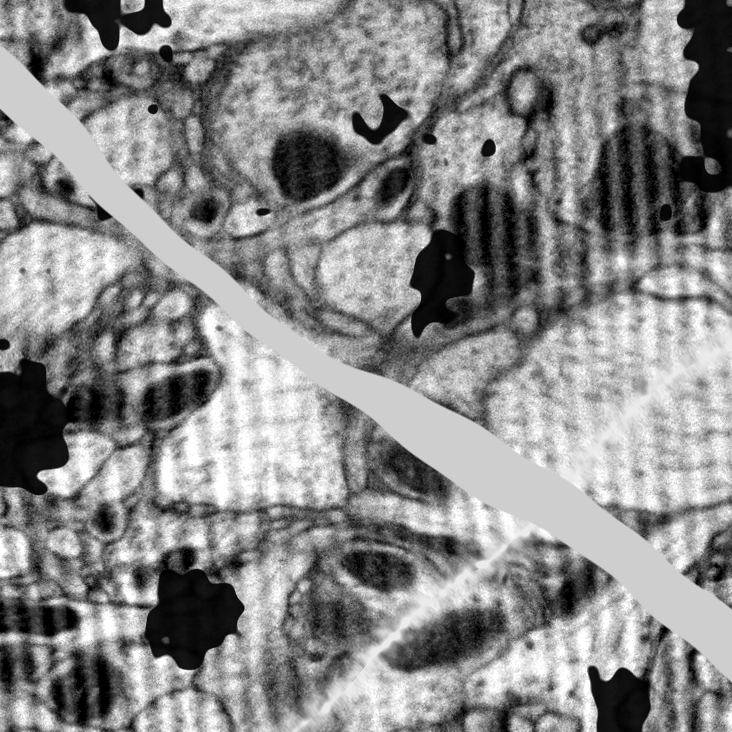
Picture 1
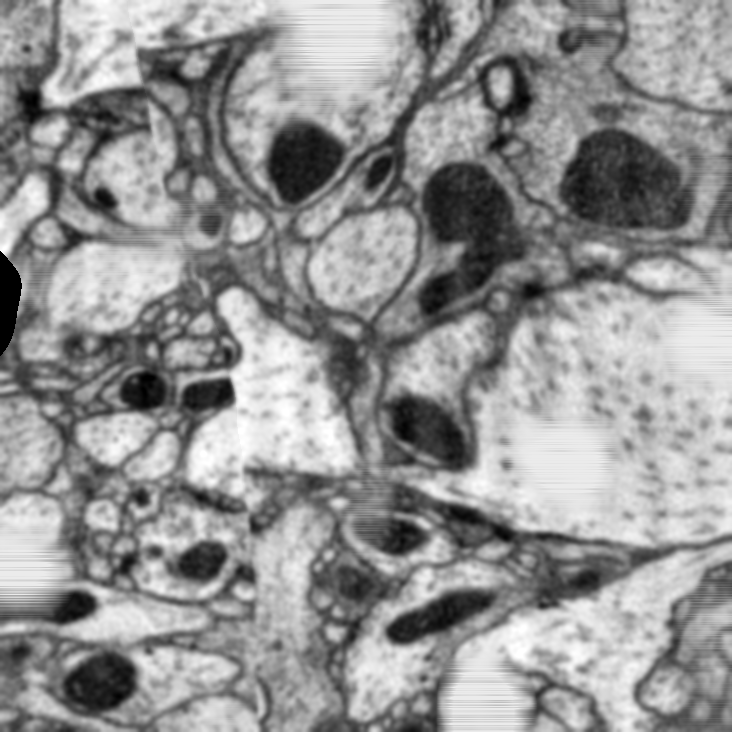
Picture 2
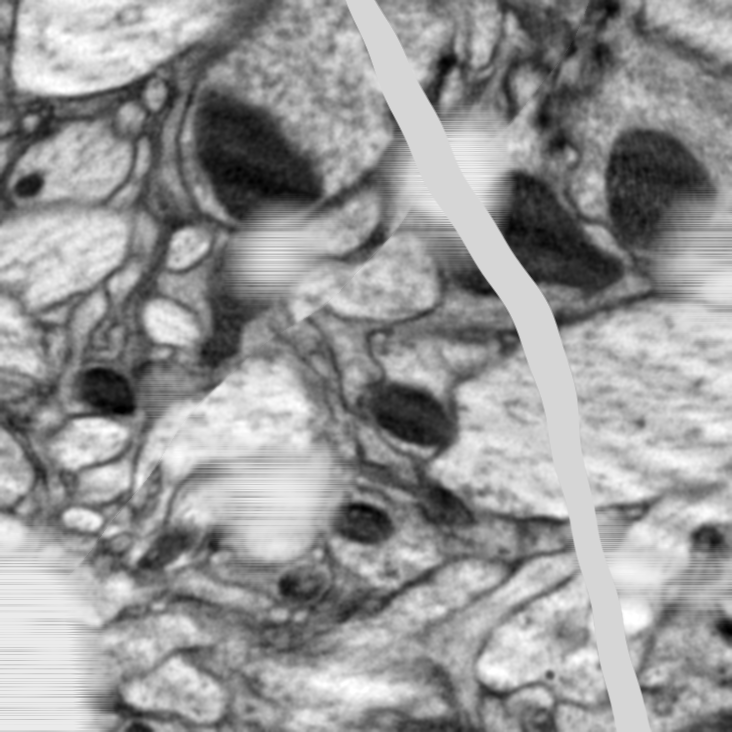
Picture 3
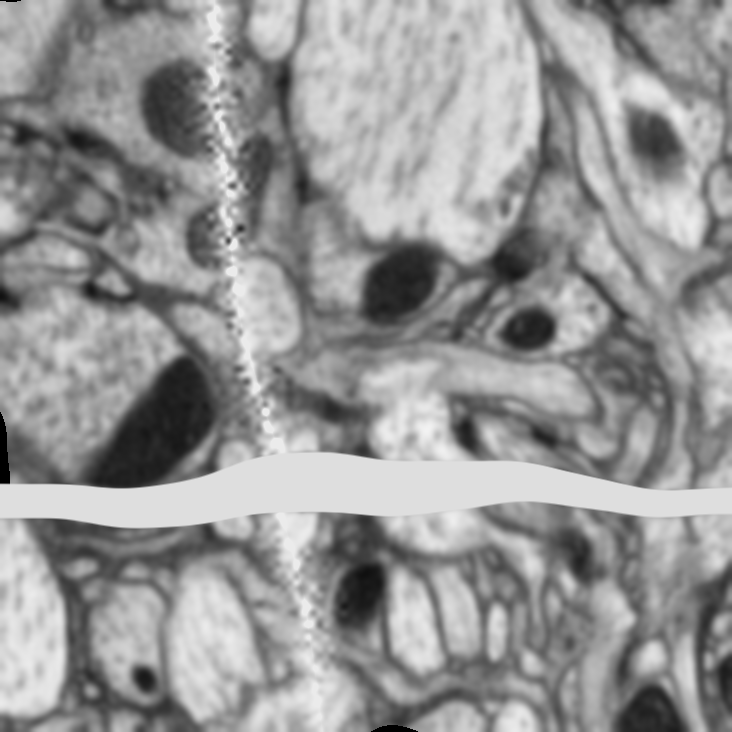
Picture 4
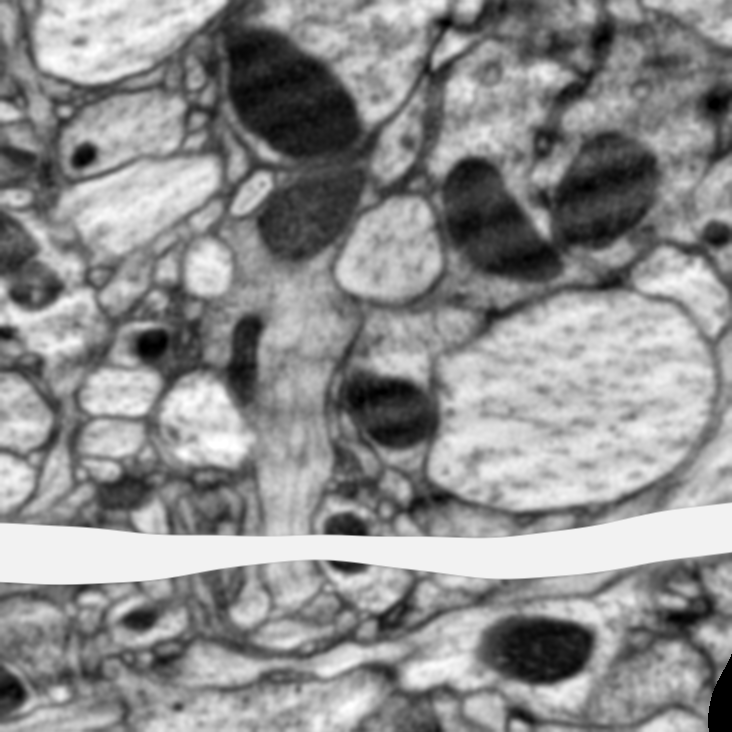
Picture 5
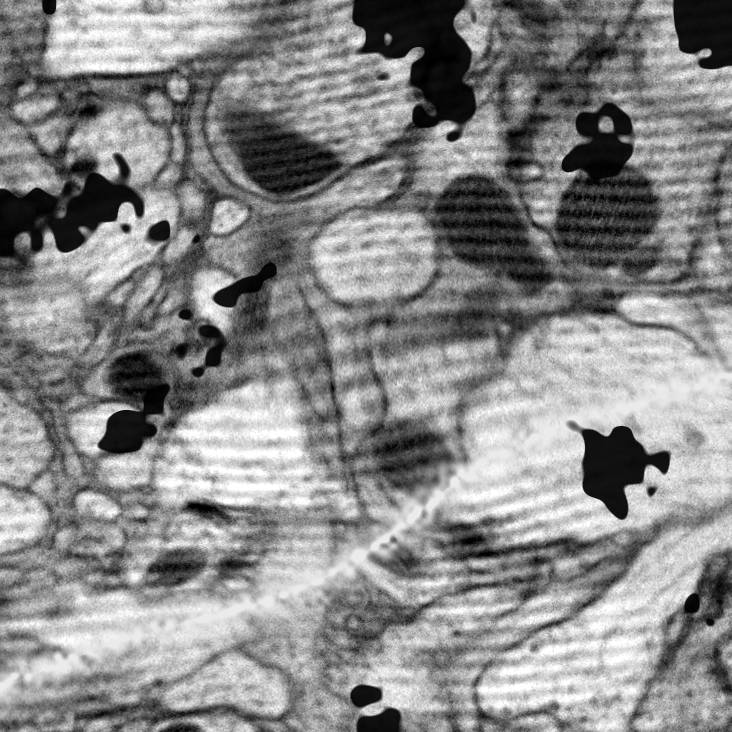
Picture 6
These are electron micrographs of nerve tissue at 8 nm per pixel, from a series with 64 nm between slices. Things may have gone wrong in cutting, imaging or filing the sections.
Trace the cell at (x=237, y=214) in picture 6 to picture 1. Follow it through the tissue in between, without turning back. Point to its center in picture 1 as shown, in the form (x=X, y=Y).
(x=248, y=219)

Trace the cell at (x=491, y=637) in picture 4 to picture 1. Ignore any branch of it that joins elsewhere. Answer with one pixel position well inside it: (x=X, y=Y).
(x=63, y=544)

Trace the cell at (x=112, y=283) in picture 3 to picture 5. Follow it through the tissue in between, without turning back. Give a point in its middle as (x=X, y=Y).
(x=165, y=273)

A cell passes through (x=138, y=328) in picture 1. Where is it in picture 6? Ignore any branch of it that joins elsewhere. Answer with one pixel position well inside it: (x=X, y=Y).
(x=178, y=327)

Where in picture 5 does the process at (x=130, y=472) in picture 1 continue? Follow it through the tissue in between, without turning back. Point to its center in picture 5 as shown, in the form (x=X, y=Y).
(x=108, y=438)

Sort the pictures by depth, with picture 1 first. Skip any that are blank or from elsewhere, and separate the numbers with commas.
1, 2, 6, 3, 4, 5

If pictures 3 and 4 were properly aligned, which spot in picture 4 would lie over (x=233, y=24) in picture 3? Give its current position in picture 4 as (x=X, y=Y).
(x=33, y=467)

